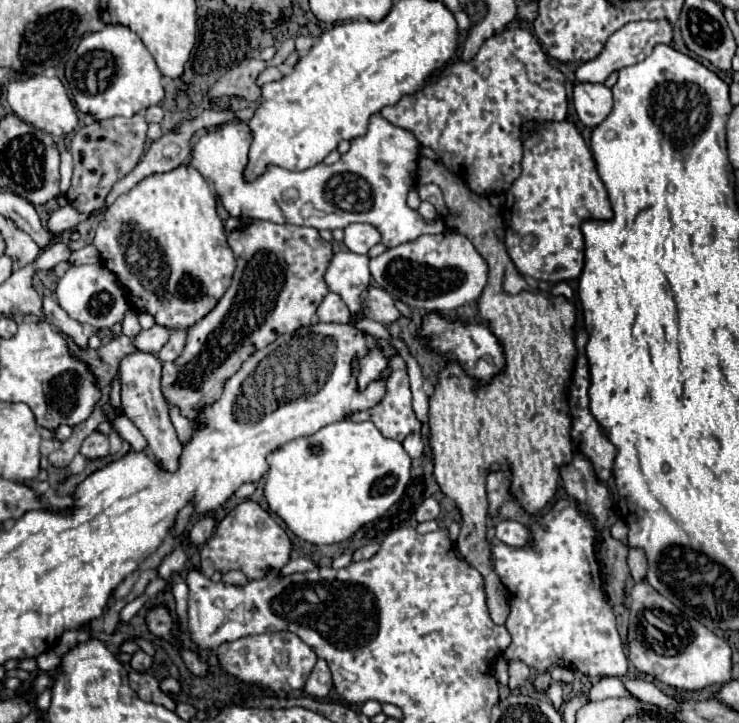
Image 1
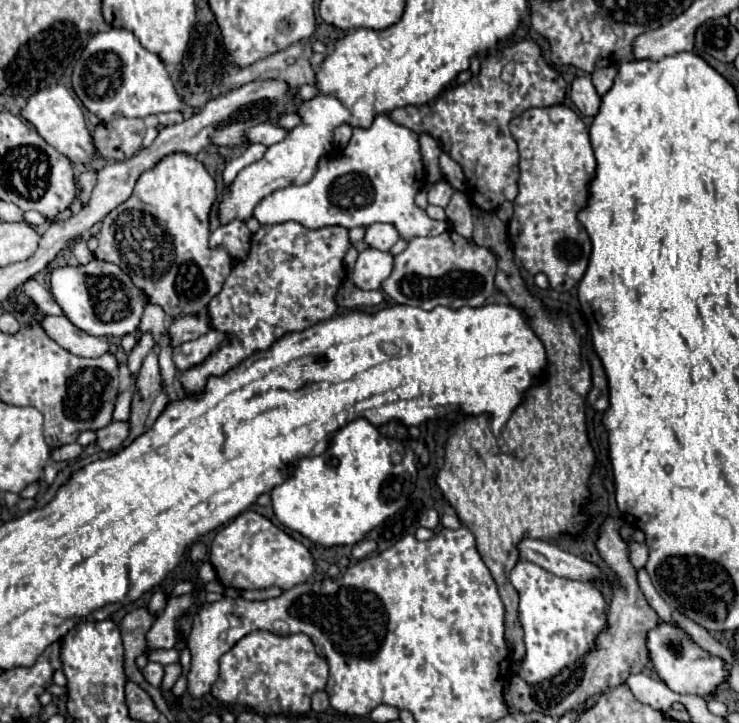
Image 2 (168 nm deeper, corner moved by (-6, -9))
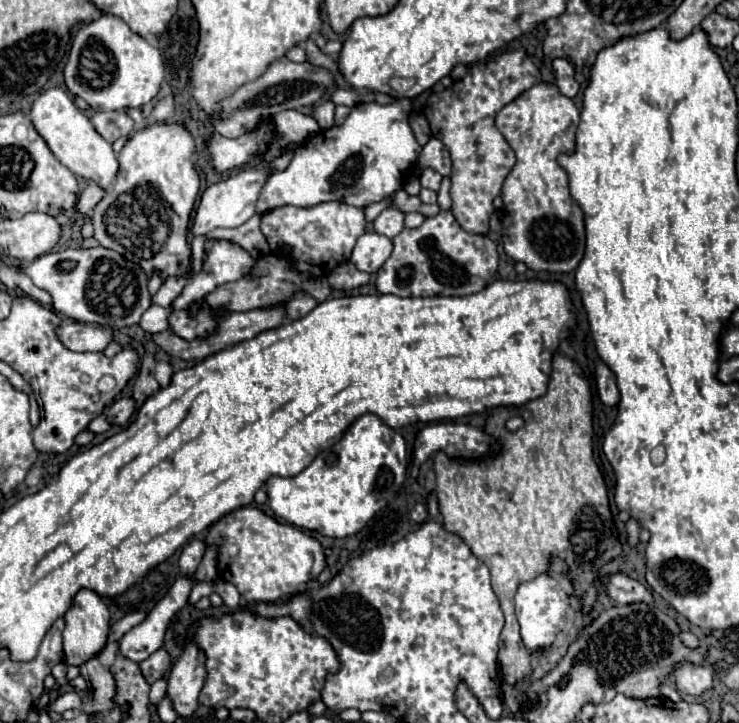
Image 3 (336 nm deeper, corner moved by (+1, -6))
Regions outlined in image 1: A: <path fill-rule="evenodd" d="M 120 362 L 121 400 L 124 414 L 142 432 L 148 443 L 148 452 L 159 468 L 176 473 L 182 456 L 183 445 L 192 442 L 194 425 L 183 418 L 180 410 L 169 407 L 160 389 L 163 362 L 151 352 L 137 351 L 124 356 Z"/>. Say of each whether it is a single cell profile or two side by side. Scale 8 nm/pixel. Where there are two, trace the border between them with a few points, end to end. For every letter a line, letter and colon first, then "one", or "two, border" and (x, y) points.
A: two, border (169, 407), (169, 420), (176, 432), (177, 438), (183, 444)

